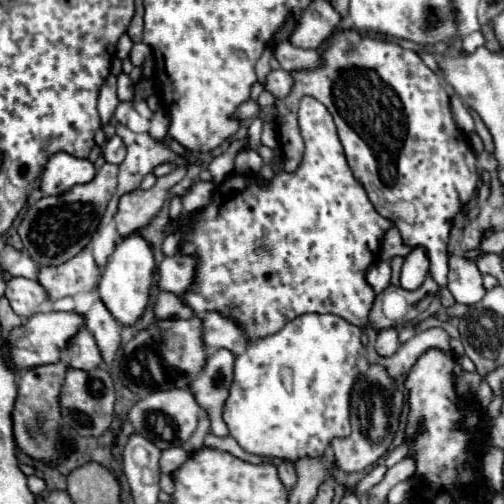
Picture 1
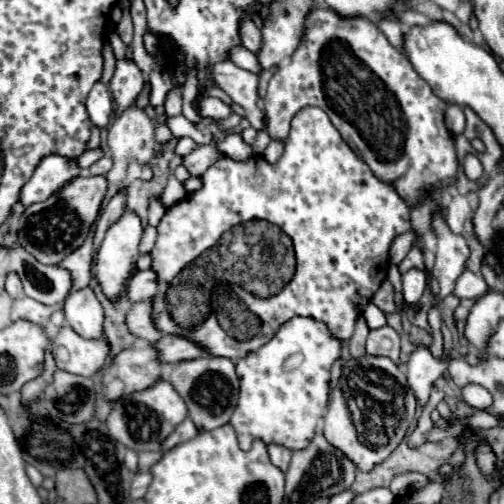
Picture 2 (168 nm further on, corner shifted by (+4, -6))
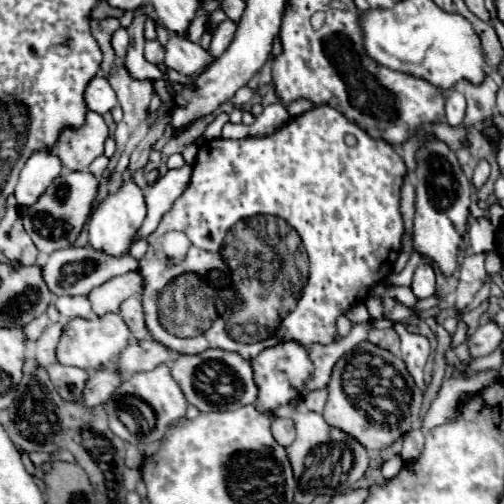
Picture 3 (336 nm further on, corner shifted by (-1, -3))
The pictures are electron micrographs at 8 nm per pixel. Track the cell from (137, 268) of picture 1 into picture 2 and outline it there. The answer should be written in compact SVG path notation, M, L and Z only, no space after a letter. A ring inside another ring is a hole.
M126 210L108 230L106 230L106 236L96 252L96 266L94 266L94 274L104 290L104 294L110 298L110 300L116 300L122 296L124 292L124 286L126 286L126 280L132 276L134 272L134 264L140 256L138 252L138 242L142 238L142 224L140 224L140 218L138 214Z

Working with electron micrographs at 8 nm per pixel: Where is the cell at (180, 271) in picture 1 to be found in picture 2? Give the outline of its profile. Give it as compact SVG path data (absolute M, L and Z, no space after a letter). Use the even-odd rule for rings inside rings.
M154 270L134 272L126 284L126 290L124 290L124 296L130 302L152 300L154 294L156 294L156 272Z

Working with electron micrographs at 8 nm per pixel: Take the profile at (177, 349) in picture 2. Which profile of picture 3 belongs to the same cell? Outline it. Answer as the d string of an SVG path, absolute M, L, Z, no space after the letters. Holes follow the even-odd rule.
M145 339L145 341L127 345L119 355L119 361L115 367L119 371L133 375L139 371L151 371L159 363L169 363L171 359L173 359L173 351L169 347L165 347L155 339Z

